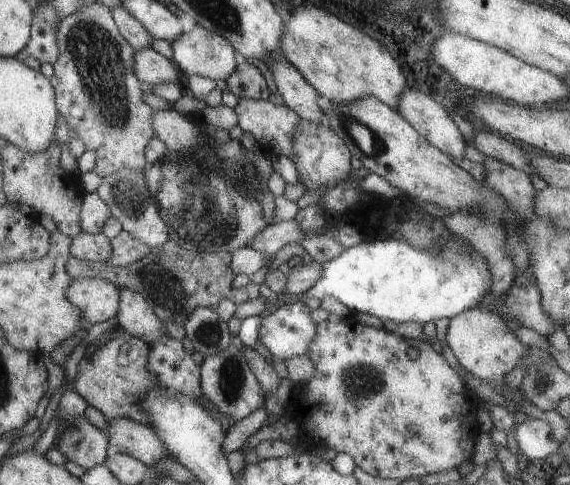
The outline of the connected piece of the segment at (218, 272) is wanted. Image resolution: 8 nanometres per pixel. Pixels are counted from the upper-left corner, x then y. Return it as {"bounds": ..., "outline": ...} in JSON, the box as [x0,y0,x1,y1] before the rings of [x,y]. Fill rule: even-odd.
{"bounds":[66,239,259,323],"outline":[[[168,239],[163,244],[151,248],[150,253],[124,267],[114,267],[104,262],[79,260],[74,256],[66,260],[66,273],[71,280],[82,278],[103,279],[118,288],[128,288],[139,293],[162,321],[183,323],[190,317],[196,306],[214,308],[220,299],[228,298],[238,306],[259,296],[258,285],[251,281],[239,289],[232,289],[234,277],[229,263],[231,252],[189,252]]]}

